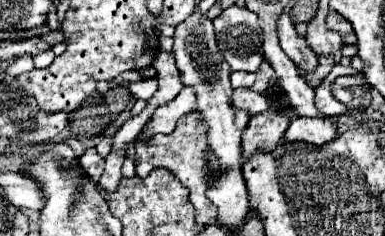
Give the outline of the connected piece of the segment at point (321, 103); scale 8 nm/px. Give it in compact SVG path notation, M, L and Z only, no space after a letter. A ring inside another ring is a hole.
M320 85L316 89L316 107L326 117L338 117L338 115L348 115L350 113L350 109L332 95L328 85Z

